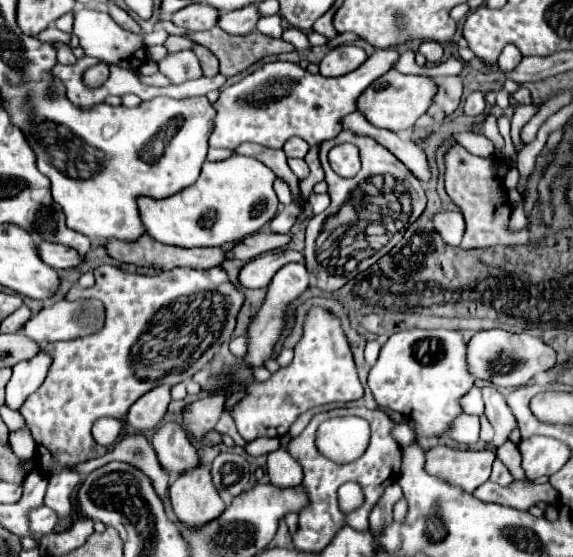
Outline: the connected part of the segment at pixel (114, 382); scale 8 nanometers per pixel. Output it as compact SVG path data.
M100 265L94 269L96 285L90 289L80 289L72 285L66 301L82 299L100 299L106 309L104 327L88 337L78 337L70 341L56 341L46 345L46 351L52 355L52 367L42 383L42 387L32 393L20 407L22 417L36 441L36 459L38 469L50 479L44 505L58 515L58 525L54 533L64 533L70 529L70 493L80 483L80 475L68 469L68 465L82 463L106 453L106 447L98 445L92 437L92 425L100 417L124 417L130 405L142 397L146 391L158 385L176 385L188 381L194 373L210 363L216 349L232 337L236 327L236 317L244 305L242 289L234 287L228 279L228 273L222 267L212 269L190 269L176 267L170 271L160 271L158 275L138 275L126 273L114 265Z

